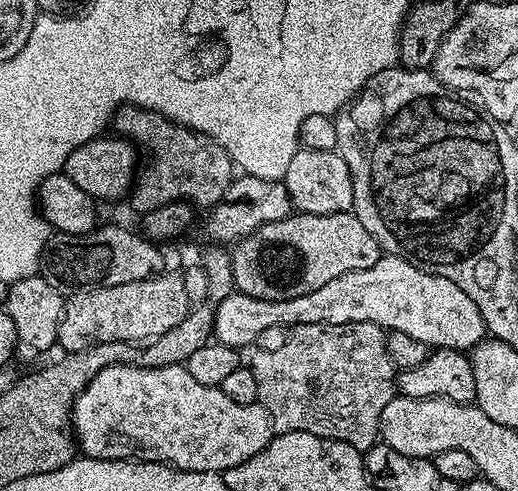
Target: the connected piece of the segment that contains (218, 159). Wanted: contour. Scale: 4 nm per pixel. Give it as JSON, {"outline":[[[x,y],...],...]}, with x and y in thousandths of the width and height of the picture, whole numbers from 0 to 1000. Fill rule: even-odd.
{"outline":[[[230,218],[220,228],[216,259],[234,281],[249,283],[268,301],[282,299],[290,326],[272,334],[247,411],[280,434],[309,418],[361,411],[376,424],[417,420],[456,363],[452,330],[409,279],[349,259],[299,226],[276,218]],[[274,297],[274,299],[272,299]]]}

